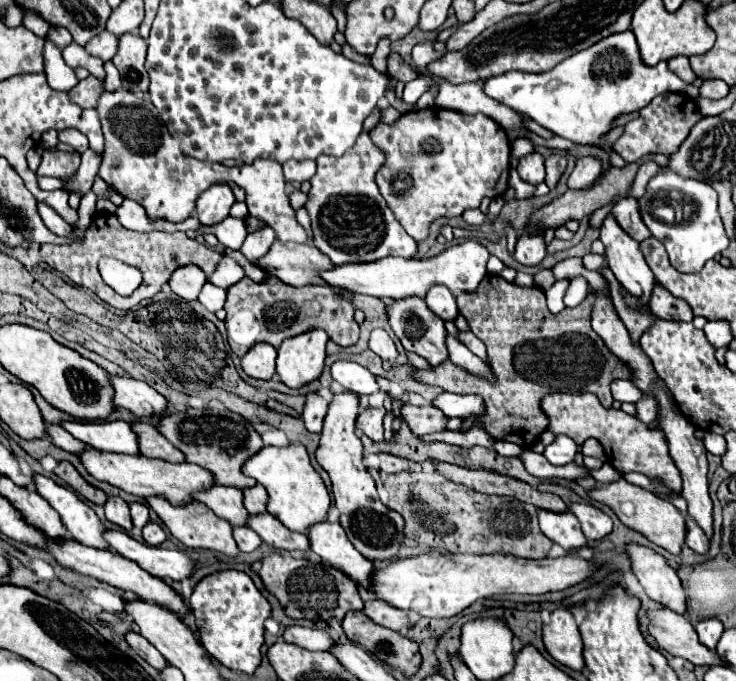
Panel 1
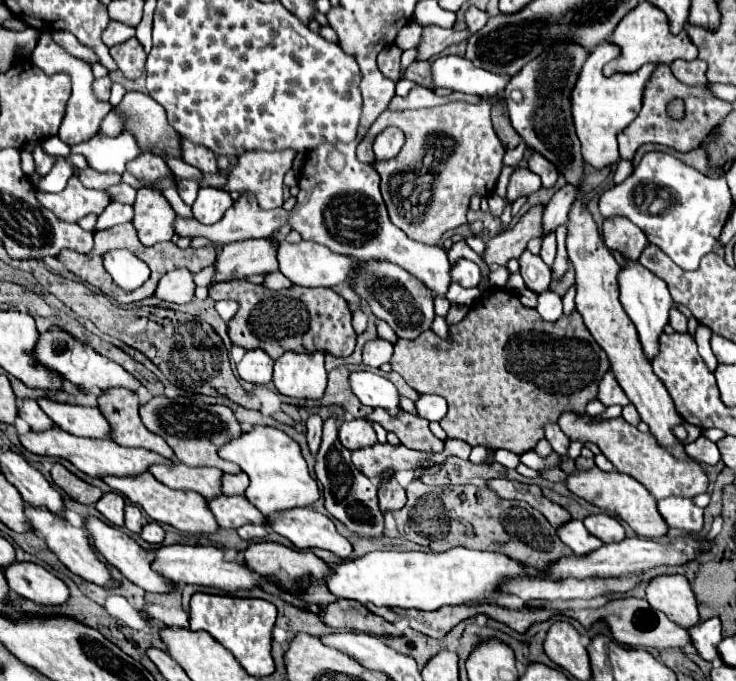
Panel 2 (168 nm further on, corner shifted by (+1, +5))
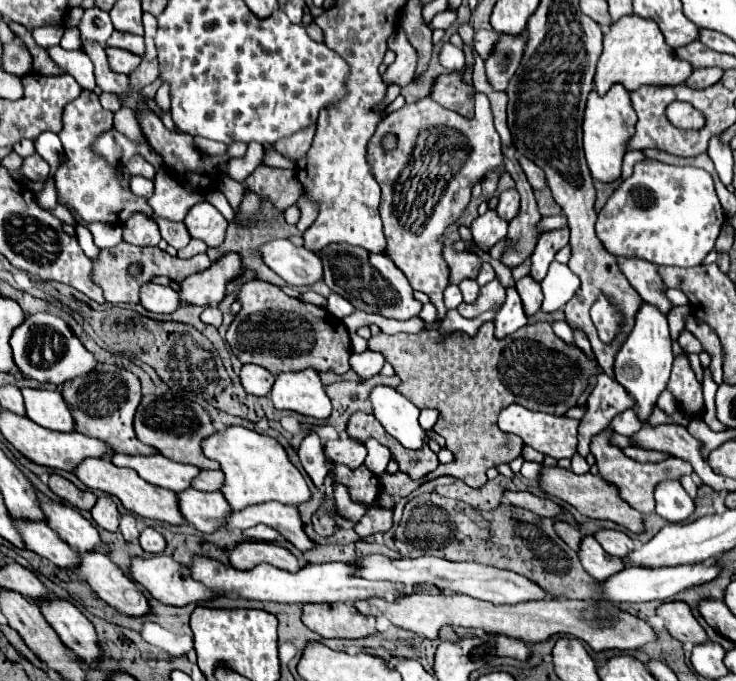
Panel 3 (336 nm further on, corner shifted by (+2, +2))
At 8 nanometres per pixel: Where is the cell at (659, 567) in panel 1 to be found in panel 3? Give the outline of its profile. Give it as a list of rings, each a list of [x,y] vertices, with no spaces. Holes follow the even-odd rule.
[[[666,601],[656,609],[656,613],[664,619],[664,625],[674,639],[682,643],[688,641],[692,645],[708,641],[706,631],[684,601]]]

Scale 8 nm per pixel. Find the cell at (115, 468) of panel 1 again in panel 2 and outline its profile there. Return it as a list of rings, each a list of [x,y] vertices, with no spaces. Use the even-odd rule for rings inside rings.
[[[51,426],[49,430],[43,432],[35,432],[29,430],[27,434],[19,436],[23,448],[27,448],[33,454],[41,454],[41,456],[53,456],[53,458],[63,458],[69,460],[77,470],[89,474],[89,476],[103,476],[103,474],[111,474],[111,476],[135,476],[147,470],[147,466],[151,466],[153,462],[163,462],[163,464],[171,464],[171,460],[167,458],[159,458],[159,454],[143,450],[143,448],[127,448],[127,446],[119,446],[111,440],[103,440],[103,438],[81,438],[81,436],[73,436],[63,432],[59,426]]]

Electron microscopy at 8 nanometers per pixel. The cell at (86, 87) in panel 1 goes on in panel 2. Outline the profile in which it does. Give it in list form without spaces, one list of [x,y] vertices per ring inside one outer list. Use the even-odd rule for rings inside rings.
[[[105,76],[105,78],[97,78],[95,82],[93,82],[93,90],[95,90],[95,96],[99,98],[99,100],[109,100],[109,92],[111,92],[111,78],[109,76]]]

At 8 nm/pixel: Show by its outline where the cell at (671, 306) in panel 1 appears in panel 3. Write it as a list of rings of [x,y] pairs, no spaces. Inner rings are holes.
[[[684,329],[684,331],[680,333],[678,343],[680,343],[680,347],[682,347],[686,353],[700,353],[700,351],[702,351],[700,341],[698,341],[698,339],[688,331],[688,329]]]

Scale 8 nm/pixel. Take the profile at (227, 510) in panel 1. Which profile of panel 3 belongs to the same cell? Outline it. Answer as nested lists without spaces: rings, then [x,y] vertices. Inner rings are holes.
[[[114,455],[112,463],[118,467],[130,467],[134,469],[144,481],[164,487],[176,493],[182,493],[184,489],[192,487],[192,481],[198,477],[200,469],[194,465],[174,463],[162,455],[150,455],[150,457],[132,457],[132,455]]]

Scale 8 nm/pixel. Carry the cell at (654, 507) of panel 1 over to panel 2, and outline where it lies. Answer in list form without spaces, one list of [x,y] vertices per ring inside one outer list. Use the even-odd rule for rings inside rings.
[[[591,468],[585,472],[573,472],[567,476],[565,486],[579,498],[587,500],[589,504],[603,508],[611,514],[615,514],[617,518],[621,518],[623,522],[627,522],[637,536],[643,538],[659,538],[663,534],[667,534],[667,524],[663,522],[661,514],[657,512],[657,502],[655,498],[651,498],[651,494],[647,494],[647,488],[641,486],[635,478],[621,474],[621,472],[601,472],[599,468]]]

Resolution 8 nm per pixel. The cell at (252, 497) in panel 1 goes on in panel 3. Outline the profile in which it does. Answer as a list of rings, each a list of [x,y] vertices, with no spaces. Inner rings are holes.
[[[200,471],[198,479],[192,481],[192,487],[200,491],[220,491],[222,489],[222,471]]]

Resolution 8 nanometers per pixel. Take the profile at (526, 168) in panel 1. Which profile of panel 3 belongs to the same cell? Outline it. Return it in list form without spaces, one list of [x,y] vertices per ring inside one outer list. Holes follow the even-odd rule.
[[[516,187],[502,191],[502,193],[500,193],[498,207],[496,207],[498,215],[500,215],[502,219],[510,221],[510,219],[512,219],[512,217],[518,213],[518,209],[520,209],[520,195],[518,195]]]

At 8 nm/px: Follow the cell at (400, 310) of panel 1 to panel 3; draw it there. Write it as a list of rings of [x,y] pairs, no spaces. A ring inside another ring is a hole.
[[[342,243],[328,245],[320,251],[324,263],[324,281],[326,285],[348,299],[356,309],[366,313],[378,313],[382,317],[390,317],[396,321],[408,321],[422,311],[422,303],[414,299],[414,289],[406,275],[390,261],[388,255],[376,255],[362,247],[350,247]]]

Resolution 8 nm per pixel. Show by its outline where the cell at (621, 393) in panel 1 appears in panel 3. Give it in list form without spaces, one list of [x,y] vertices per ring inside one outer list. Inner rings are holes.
[[[600,373],[588,397],[588,413],[578,427],[578,453],[586,457],[590,453],[590,439],[598,435],[614,415],[630,407],[634,407],[634,399],[626,393],[626,389],[608,375]]]

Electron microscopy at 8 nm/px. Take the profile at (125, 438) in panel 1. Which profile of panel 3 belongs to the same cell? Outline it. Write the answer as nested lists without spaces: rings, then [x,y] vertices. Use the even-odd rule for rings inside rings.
[[[22,389],[26,403],[26,417],[34,423],[54,429],[54,431],[76,431],[74,417],[64,397],[58,391],[40,391],[40,389]]]

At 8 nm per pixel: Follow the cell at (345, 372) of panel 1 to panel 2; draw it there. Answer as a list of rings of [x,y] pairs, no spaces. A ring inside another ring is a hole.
[[[353,372],[351,374],[351,388],[353,394],[361,400],[361,404],[371,408],[383,408],[393,416],[401,414],[399,392],[393,382],[375,374],[375,372]]]

